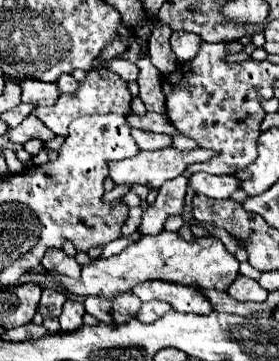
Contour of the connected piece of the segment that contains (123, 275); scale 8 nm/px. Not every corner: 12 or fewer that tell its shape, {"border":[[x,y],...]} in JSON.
{"border":[[144,235],[82,277],[80,297],[112,299],[148,279],[226,291],[238,259],[218,237]]}

